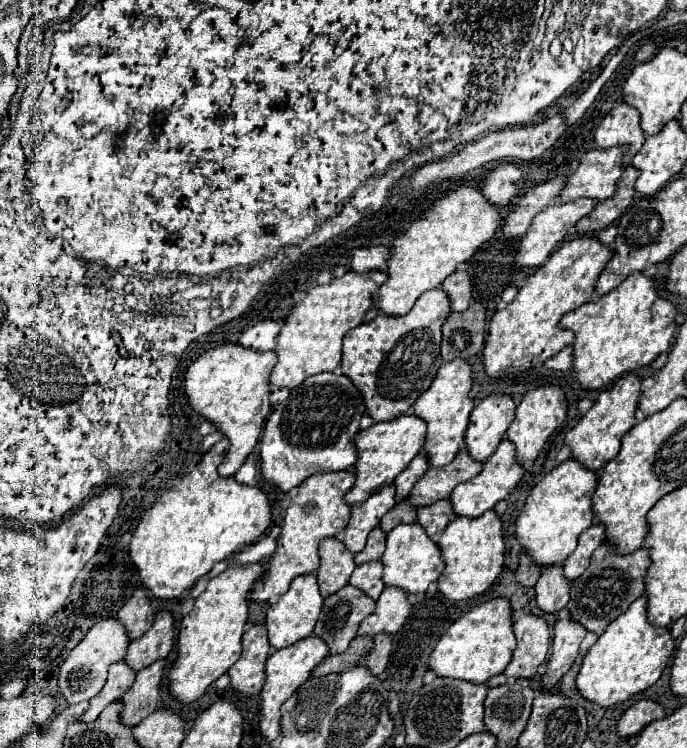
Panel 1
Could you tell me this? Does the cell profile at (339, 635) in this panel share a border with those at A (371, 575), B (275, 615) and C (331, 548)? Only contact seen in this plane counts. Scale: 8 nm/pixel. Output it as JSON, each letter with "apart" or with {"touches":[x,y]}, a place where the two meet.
{"A":{"touches":[361,591]},"B":{"touches":[318,616]},"C":{"touches":[335,593]}}

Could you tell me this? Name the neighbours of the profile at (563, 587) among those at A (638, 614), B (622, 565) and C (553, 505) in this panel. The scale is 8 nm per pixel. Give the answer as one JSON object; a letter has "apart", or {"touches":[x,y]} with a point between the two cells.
{"A":"apart","B":{"touches":[569,594]},"C":{"touches":[553,566]}}

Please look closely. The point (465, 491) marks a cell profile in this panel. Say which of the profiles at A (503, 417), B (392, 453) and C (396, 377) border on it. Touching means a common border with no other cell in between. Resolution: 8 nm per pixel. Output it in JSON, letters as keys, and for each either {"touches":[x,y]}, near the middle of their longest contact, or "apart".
{"A":{"touches":[494,451]},"B":"apart","C":"apart"}

